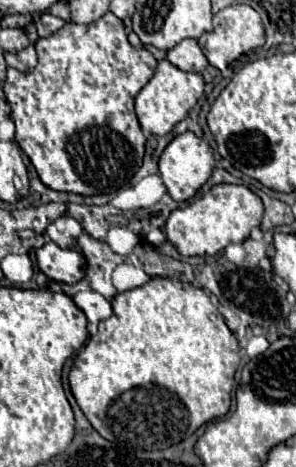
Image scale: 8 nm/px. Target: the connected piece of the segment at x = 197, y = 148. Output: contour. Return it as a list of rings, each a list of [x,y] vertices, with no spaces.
[[[186,131],[186,133],[174,137],[172,143],[160,155],[158,165],[160,165],[160,177],[174,201],[186,201],[186,199],[194,197],[196,191],[210,179],[210,175],[216,167],[214,157],[212,157],[212,147],[208,145],[208,141],[196,137],[192,131]]]

